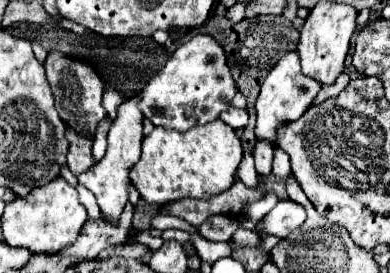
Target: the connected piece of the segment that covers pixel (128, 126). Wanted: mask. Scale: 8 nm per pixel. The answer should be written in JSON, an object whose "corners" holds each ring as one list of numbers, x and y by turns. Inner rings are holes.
{"corners":[[131,98,131,100,125,100,119,106,119,116,107,132,107,152,105,152,105,156,91,170,79,174,79,184,83,184,85,188,89,188,95,194,103,218,111,224,119,222,119,216,121,216,121,212,123,212,123,208,129,200,129,184,131,184,129,170,133,168,133,164,141,156,141,140,143,140,141,122,143,122,143,114,137,106,137,100,139,98]]}

